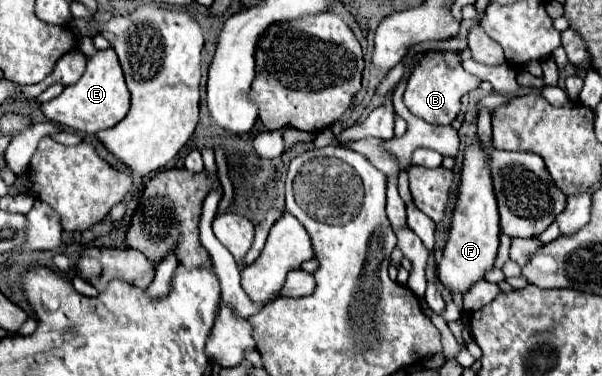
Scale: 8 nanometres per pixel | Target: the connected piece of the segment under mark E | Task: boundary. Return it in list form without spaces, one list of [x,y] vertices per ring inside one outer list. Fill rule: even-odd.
[[[97,51],[93,57],[89,57],[83,77],[75,85],[65,87],[59,97],[43,103],[41,109],[47,119],[85,133],[97,133],[117,125],[129,113],[129,89],[125,87],[123,71],[115,51]]]

